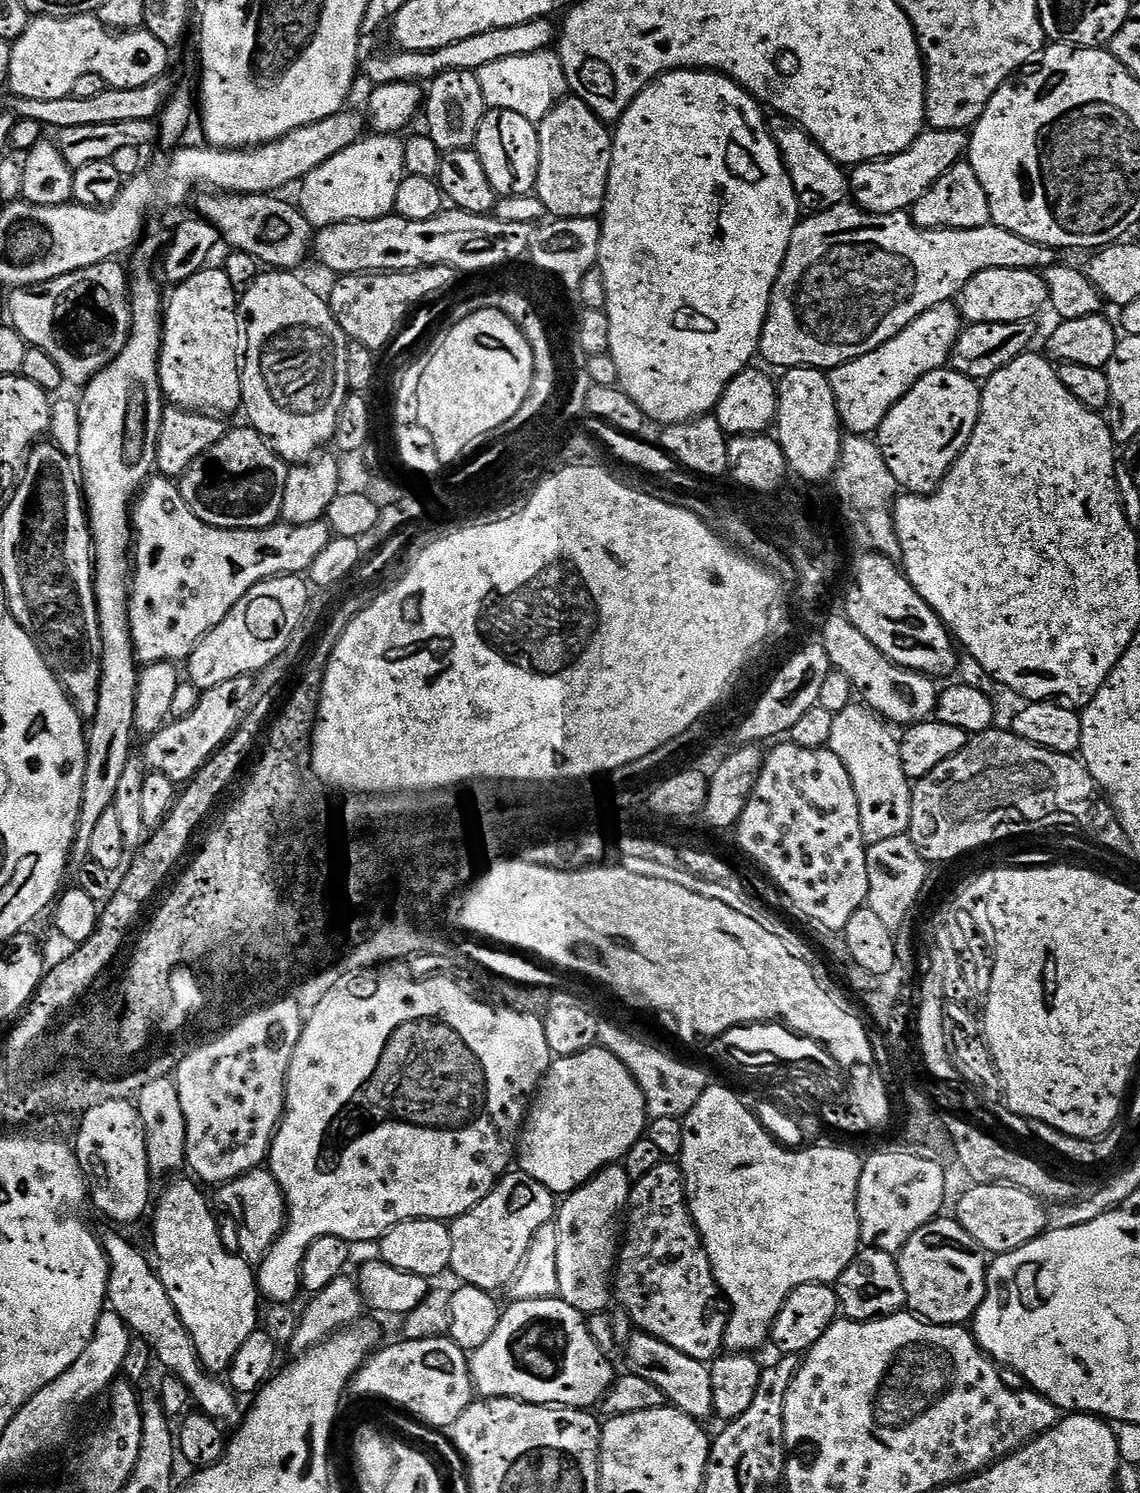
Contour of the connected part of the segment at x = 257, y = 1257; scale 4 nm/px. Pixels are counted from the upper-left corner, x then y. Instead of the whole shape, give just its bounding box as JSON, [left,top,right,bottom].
[215,1166,286,1265]

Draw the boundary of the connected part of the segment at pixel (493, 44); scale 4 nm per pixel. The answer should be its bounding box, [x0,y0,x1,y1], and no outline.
[362,19,558,85]

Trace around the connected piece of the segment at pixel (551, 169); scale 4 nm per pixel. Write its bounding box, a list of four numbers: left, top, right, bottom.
[534,98,613,220]

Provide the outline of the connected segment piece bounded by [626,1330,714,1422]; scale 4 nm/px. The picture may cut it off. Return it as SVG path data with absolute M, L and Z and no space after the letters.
M639 1330L633 1331L626 1345L626 1351L628 1351L627 1367L630 1371L646 1378L646 1382L654 1382L654 1386L658 1386L658 1390L666 1394L671 1407L679 1408L687 1416L693 1416L701 1422L707 1421L707 1416L713 1415L714 1390L710 1390L709 1365L705 1361L690 1358L682 1354L682 1350L674 1350L674 1346L666 1346L666 1342Z

